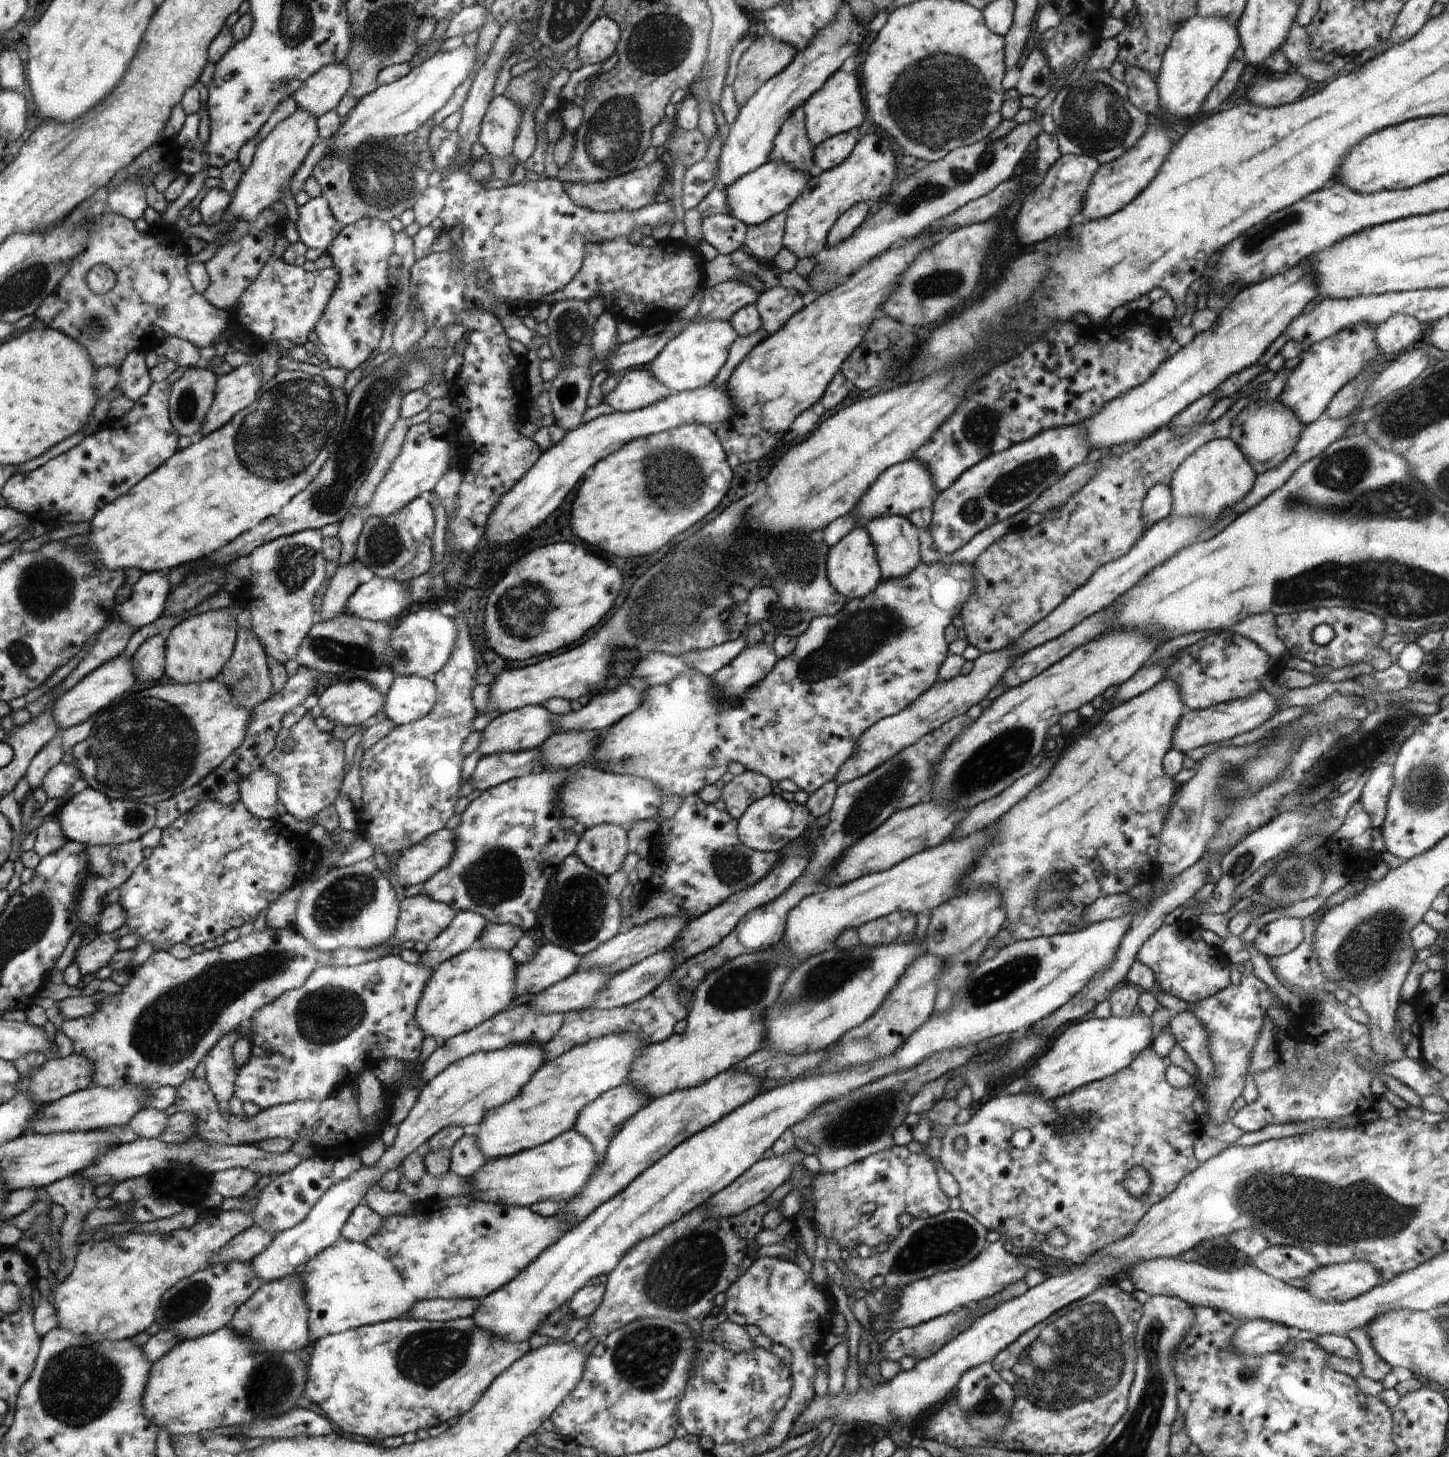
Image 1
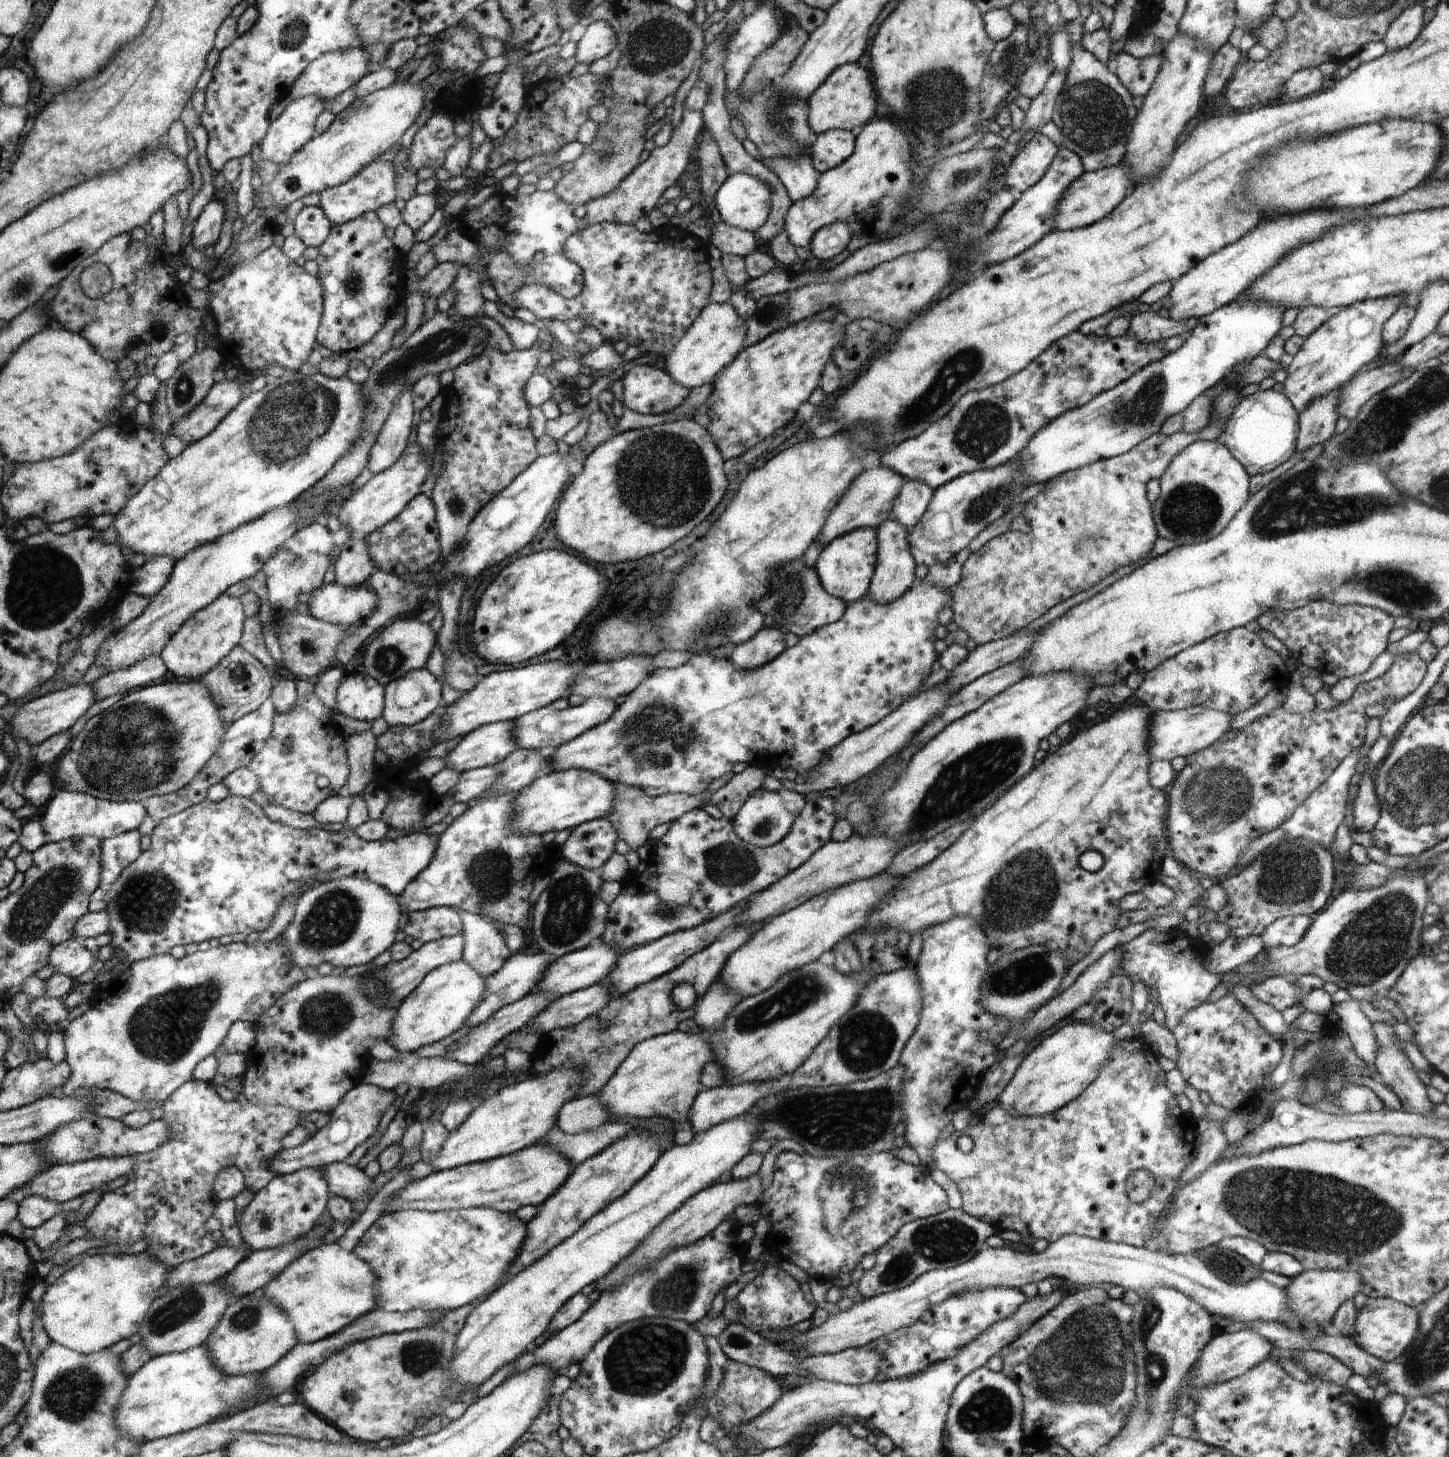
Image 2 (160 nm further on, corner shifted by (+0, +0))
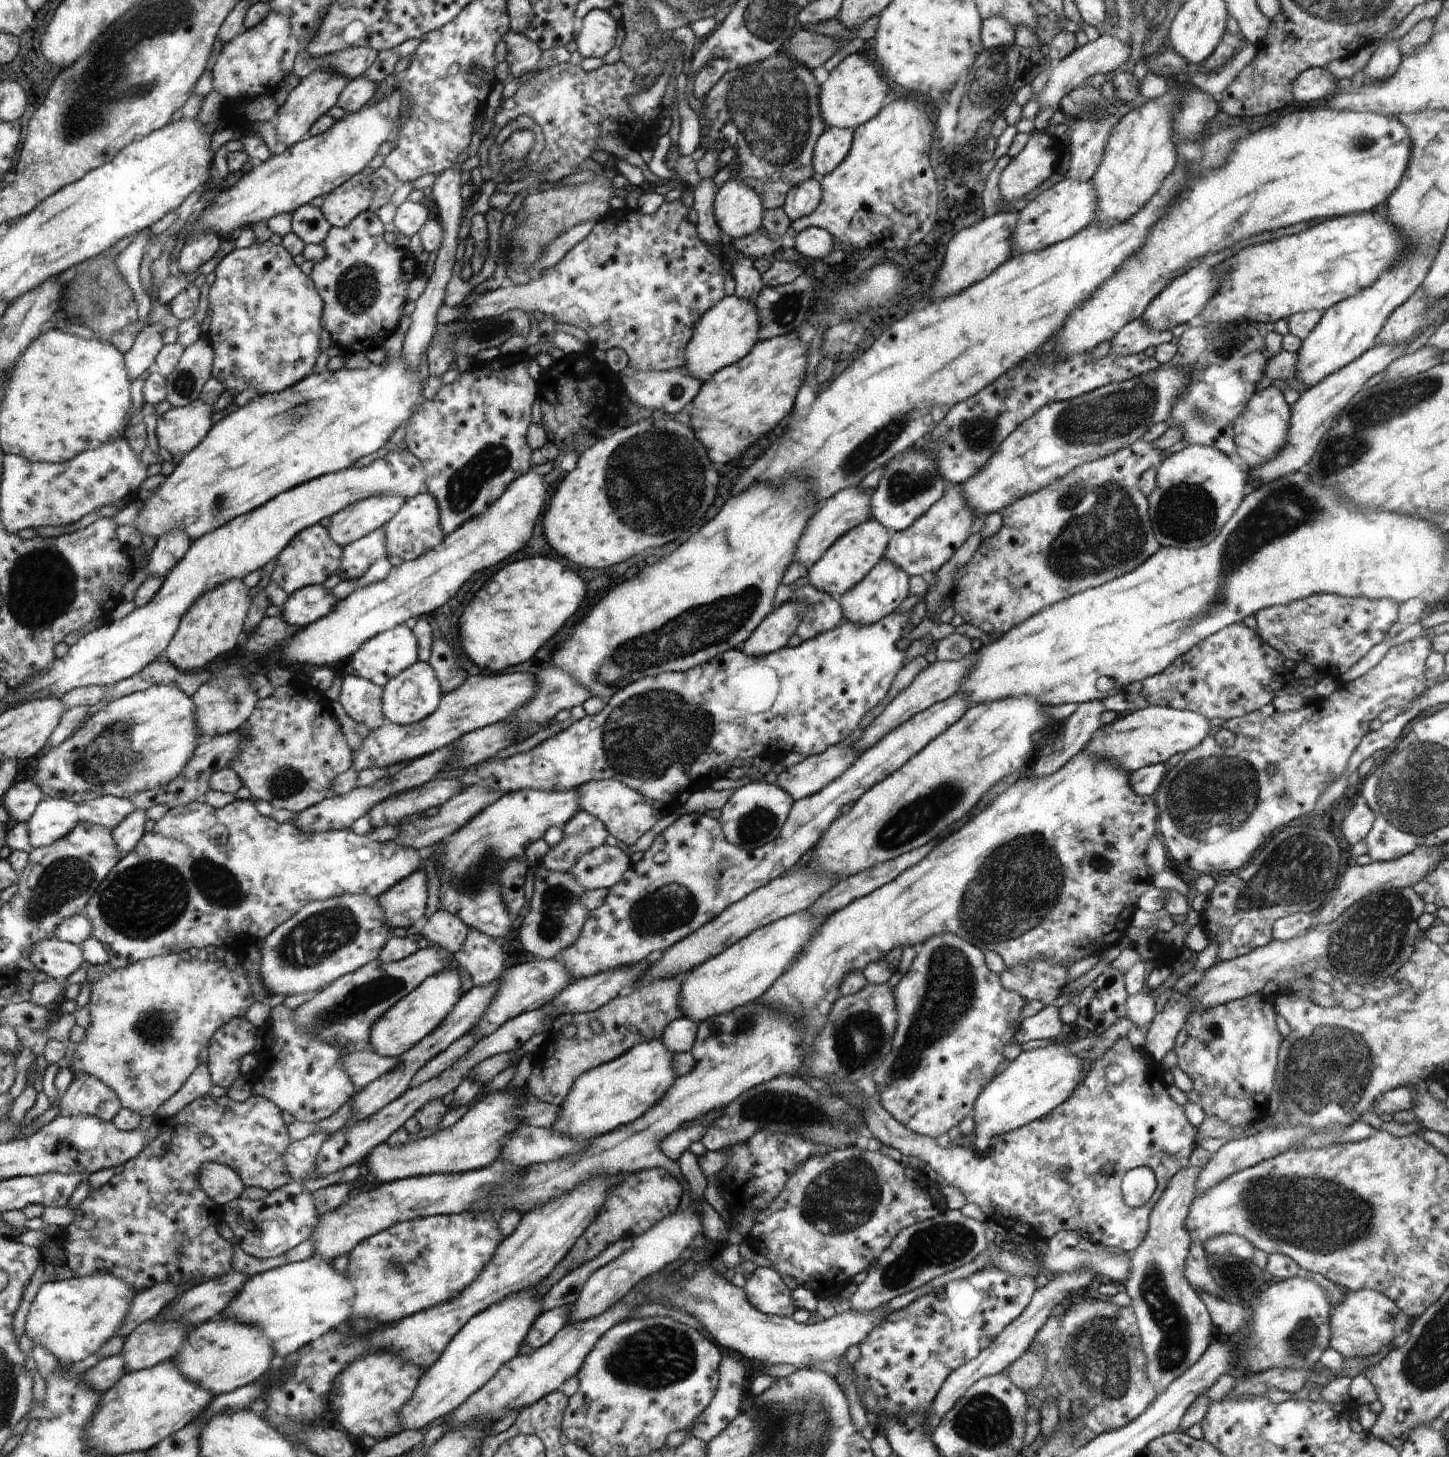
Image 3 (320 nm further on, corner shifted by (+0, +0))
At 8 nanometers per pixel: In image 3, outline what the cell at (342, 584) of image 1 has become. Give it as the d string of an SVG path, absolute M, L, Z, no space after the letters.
M384 527L370 532L369 535L342 547L342 559L338 576L342 581L358 579L379 559L387 557L386 530Z

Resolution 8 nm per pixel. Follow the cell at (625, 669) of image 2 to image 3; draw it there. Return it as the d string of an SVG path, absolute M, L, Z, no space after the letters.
M552 667L540 670L536 673L536 676L538 676L538 681L541 682L541 690L534 696L534 700L530 700L524 708L514 712L509 719L503 721L506 724L508 722L514 724L514 728L518 730L518 736L516 736L518 740L516 740L516 743L521 743L537 734L540 728L544 728L550 720L554 720L556 714L561 710L571 710L574 706L582 705L588 698L592 697L592 692L588 688L580 686L568 672L564 672L560 668Z

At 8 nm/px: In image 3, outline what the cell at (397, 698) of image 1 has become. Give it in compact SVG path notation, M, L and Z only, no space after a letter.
M418 661L413 667L406 668L395 679L391 679L384 687L384 714L392 722L401 726L421 723L433 715L442 700L442 690L432 666Z

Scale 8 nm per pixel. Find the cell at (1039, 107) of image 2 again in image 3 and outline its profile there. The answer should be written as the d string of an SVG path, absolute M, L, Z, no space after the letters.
M1101 35L1098 40L1088 42L1085 46L1079 47L1071 54L1068 54L1062 61L1055 62L1050 72L1050 77L1046 83L1045 89L1038 94L1038 104L1041 108L1052 108L1059 110L1060 100L1069 94L1072 90L1084 84L1084 81L1090 76L1099 73L1110 73L1120 70L1131 55L1131 42L1121 42L1112 35Z

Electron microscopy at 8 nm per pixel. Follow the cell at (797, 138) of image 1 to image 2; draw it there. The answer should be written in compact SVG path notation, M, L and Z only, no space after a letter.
M745 138L741 143L752 157L766 164L778 175L792 203L812 195L817 190L819 172L814 168L812 156L808 151L803 151L802 155L798 154L796 157L768 160L758 152L751 140Z

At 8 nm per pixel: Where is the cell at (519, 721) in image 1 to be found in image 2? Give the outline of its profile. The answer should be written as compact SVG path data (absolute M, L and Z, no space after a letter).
M511 722L490 723L484 727L477 728L476 731L469 732L468 735L464 735L460 742L444 758L446 768L461 773L470 769L494 766L498 761L508 756L510 751L517 748L511 740Z

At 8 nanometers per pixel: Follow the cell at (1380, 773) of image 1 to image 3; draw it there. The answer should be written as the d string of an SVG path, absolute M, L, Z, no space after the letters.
M1360 798L1346 813L1346 818L1342 822L1342 834L1351 845L1355 845L1366 838L1374 822L1374 812Z

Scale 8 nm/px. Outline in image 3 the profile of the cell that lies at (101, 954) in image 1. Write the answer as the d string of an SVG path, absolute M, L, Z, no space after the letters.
M42 940L35 945L30 961L39 973L45 973L51 979L62 984L84 962L80 946L57 940Z

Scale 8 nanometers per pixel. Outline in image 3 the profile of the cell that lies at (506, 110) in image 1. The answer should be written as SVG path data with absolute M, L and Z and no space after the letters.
M508 30L505 40L502 40L508 49L507 62L510 66L508 81L522 78L526 73L535 71L540 63L542 51L534 42L518 32Z

